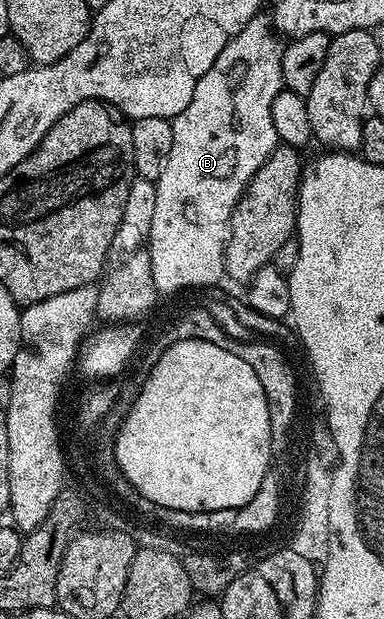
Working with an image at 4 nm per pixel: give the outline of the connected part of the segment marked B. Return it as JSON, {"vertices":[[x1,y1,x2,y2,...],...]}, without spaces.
{"vertices":[[258,16,240,30,219,52,215,64,195,84,195,96,191,104,183,108,171,120,173,143,171,156,163,167,163,176,157,178,155,213,151,219,151,232,147,253,151,260,151,272,162,295,176,290,189,290,192,286,213,286,226,277,225,246,229,238,232,213,245,194,249,181,262,168,279,145,275,124,271,120,271,108,275,96,283,89,281,80,282,39,268,17]]}

